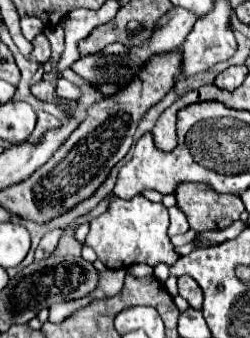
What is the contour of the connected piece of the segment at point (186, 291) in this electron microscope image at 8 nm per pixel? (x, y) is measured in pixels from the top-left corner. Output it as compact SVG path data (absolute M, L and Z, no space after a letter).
M179 277L179 295L193 307L193 309L201 309L203 303L203 291L201 287L189 279L189 277Z

